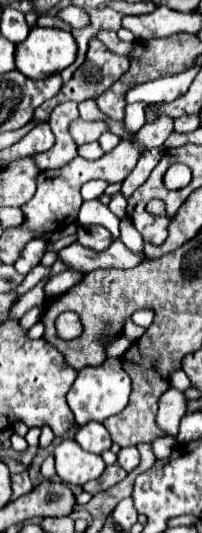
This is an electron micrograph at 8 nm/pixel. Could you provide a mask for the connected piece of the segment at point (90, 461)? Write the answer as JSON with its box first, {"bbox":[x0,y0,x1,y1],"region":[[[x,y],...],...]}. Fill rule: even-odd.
{"bbox":[55,439,105,485],"region":[[[63,439],[55,447],[55,469],[61,481],[69,485],[85,485],[91,479],[99,479],[105,469],[101,455],[83,451],[75,441]]]}

